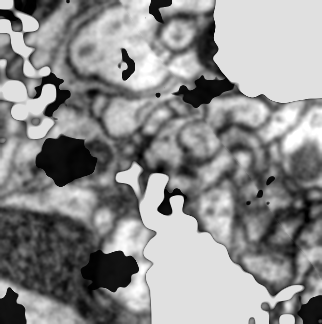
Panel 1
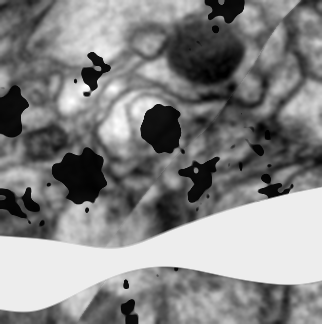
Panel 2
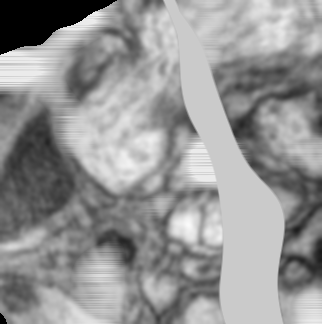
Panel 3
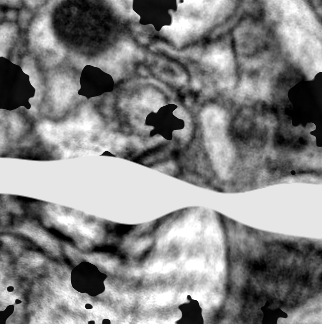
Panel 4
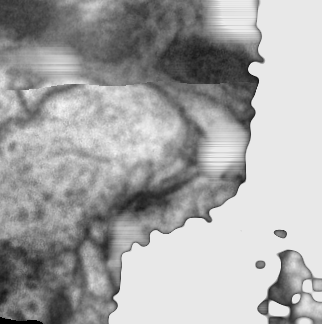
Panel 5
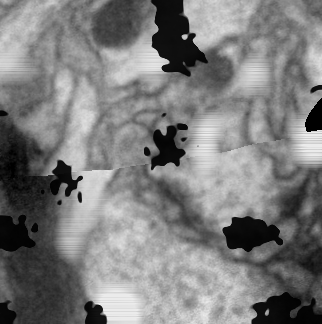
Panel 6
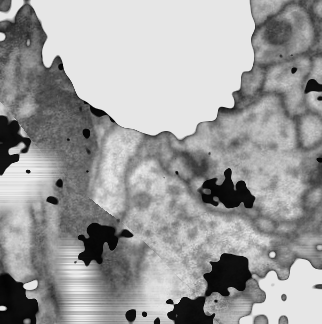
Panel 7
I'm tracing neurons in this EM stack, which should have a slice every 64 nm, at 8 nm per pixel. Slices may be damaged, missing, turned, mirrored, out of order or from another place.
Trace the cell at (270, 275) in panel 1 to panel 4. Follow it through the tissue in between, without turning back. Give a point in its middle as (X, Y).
(29, 265)

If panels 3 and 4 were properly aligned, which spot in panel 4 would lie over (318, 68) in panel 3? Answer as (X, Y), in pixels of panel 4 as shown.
(38, 242)

